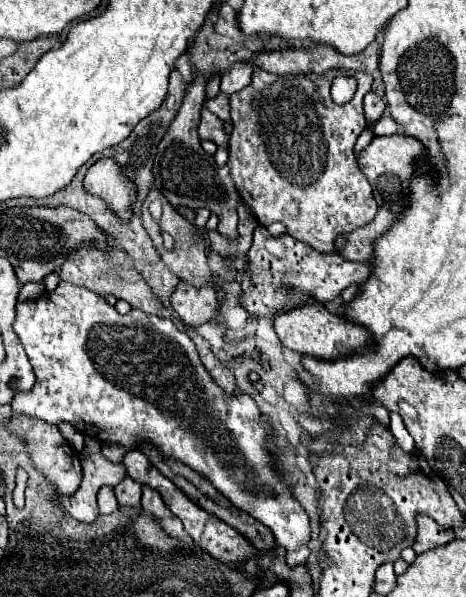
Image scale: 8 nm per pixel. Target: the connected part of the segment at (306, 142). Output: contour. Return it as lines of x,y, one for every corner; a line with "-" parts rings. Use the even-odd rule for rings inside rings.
256,69
252,83
230,95
234,131
230,135
228,165
241,199
252,207
260,225
268,227
278,221
288,229
288,235
308,243
320,253
332,253
332,245
338,235
348,235
354,229
368,225
378,213
372,187
358,169
352,153
358,135
366,129
362,99
370,91
372,75
350,71
350,75
358,81
356,95
350,103
336,105
330,97
330,85
338,75
348,75
348,71
336,73
336,69
332,69
318,75
316,87
316,79
310,79
310,75
274,75
264,69

